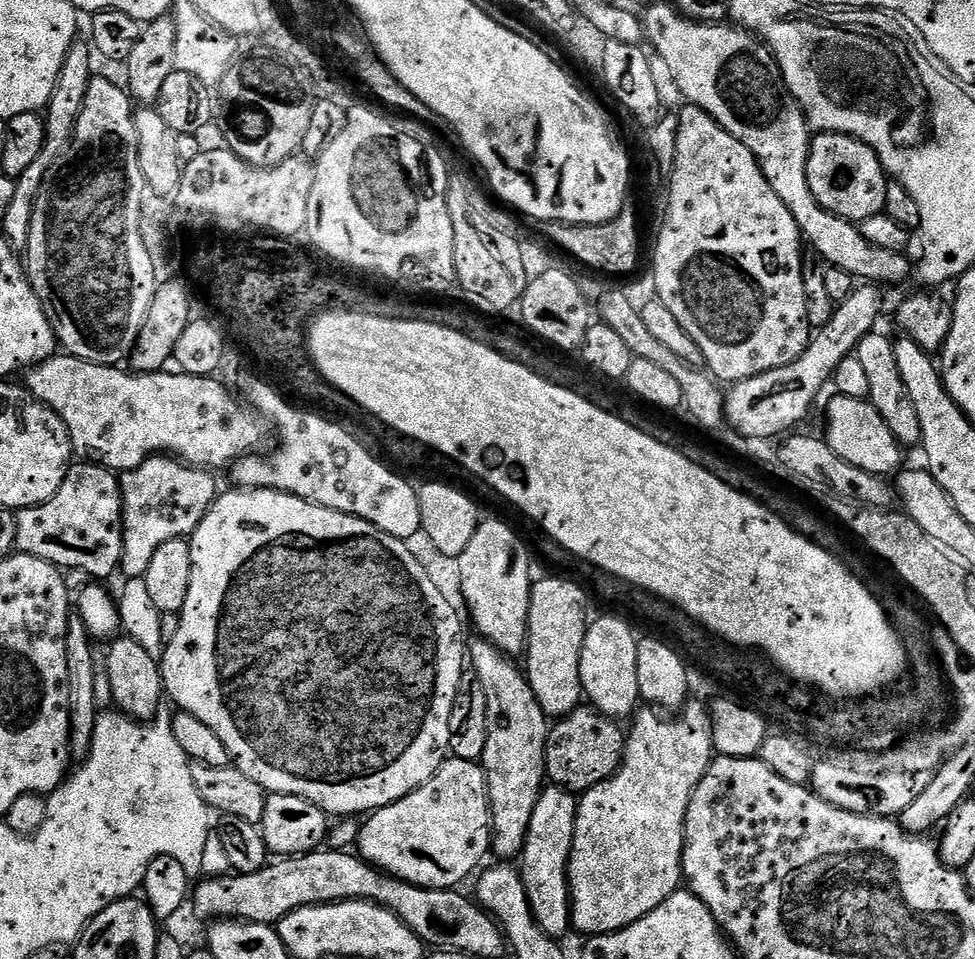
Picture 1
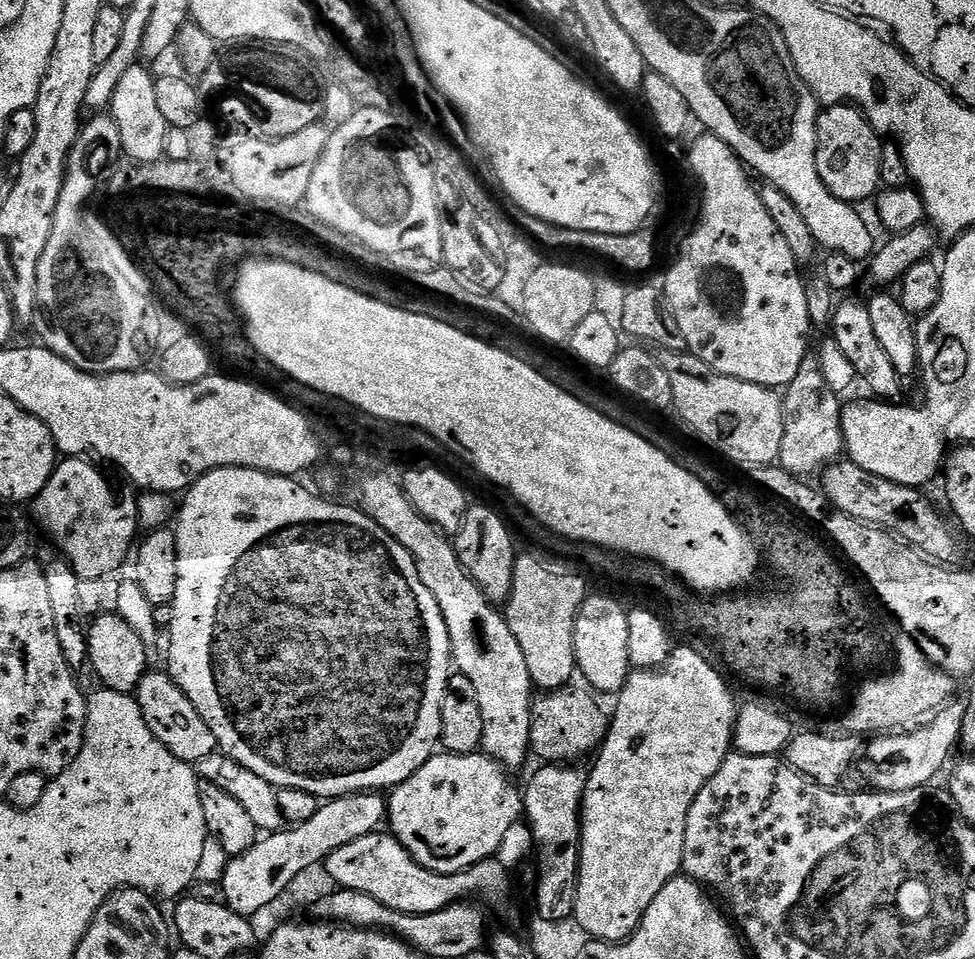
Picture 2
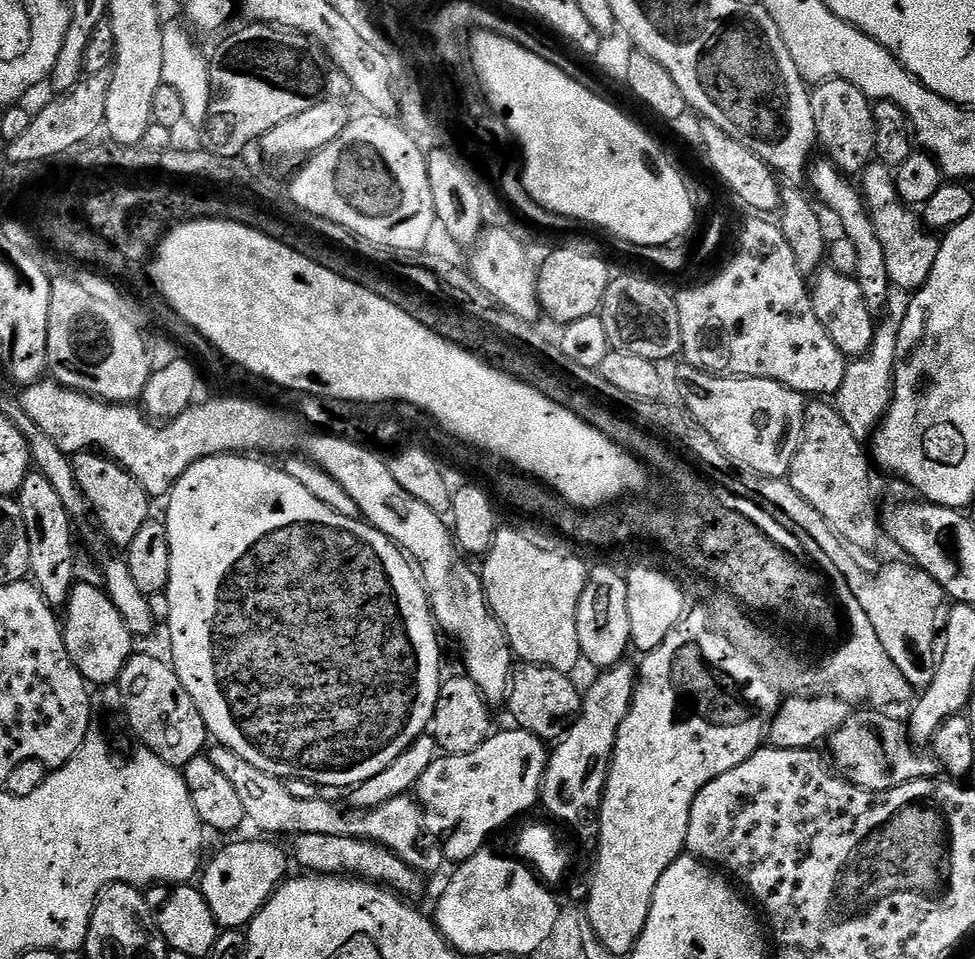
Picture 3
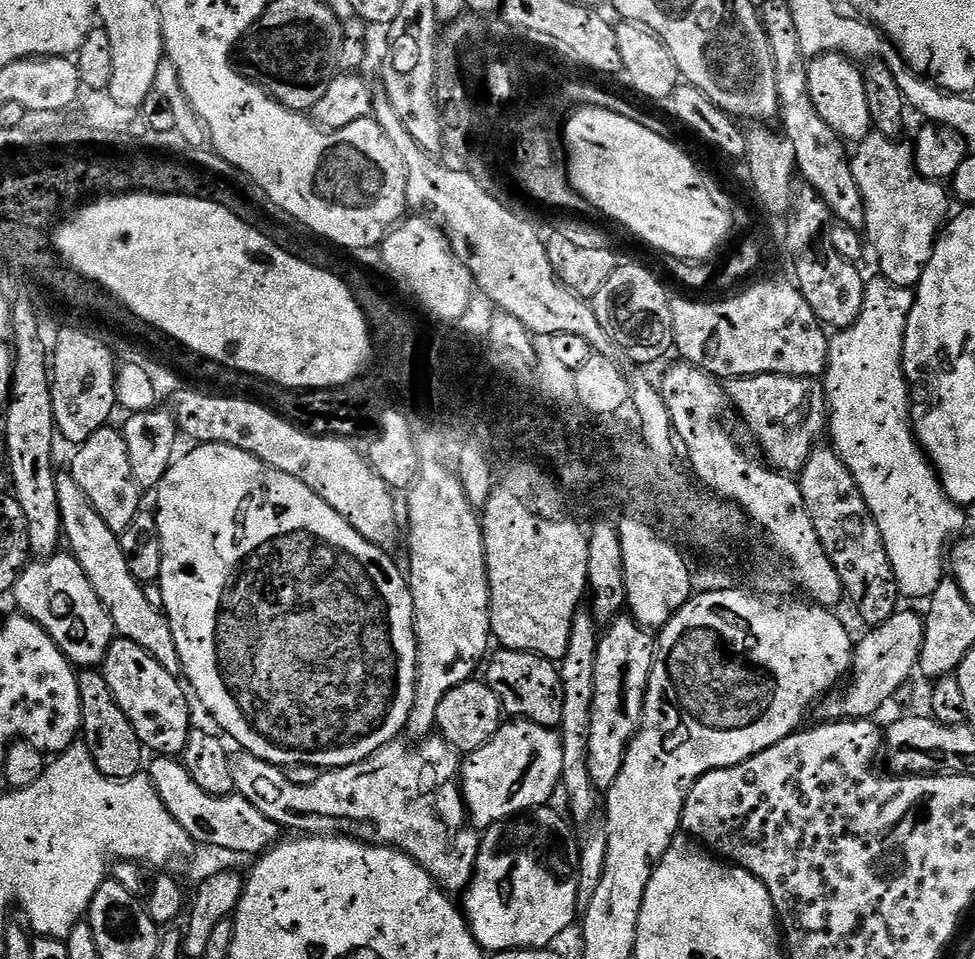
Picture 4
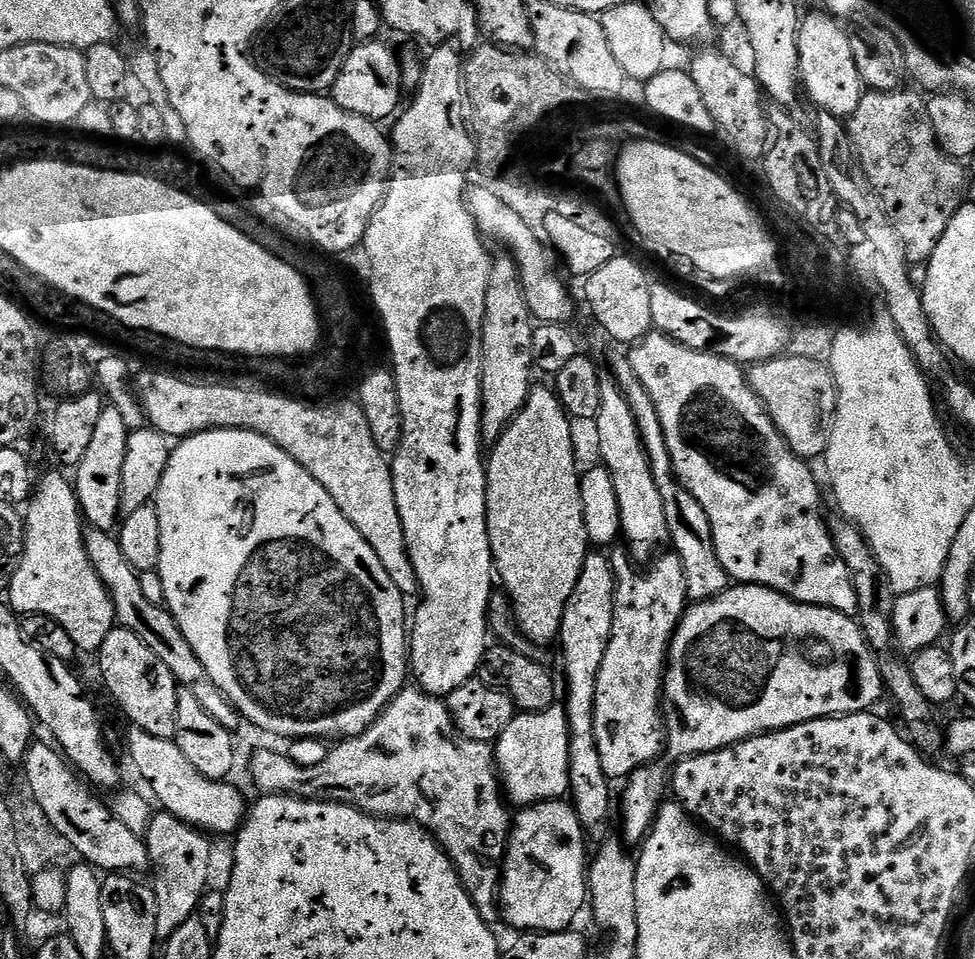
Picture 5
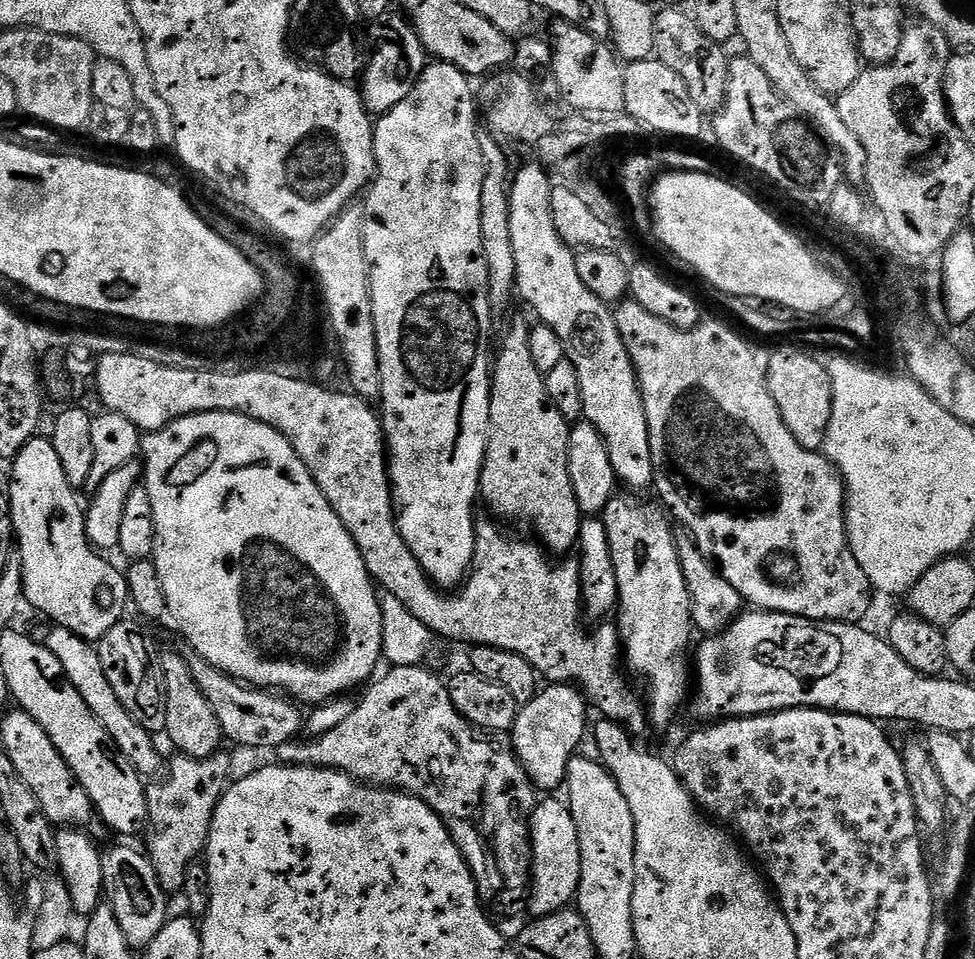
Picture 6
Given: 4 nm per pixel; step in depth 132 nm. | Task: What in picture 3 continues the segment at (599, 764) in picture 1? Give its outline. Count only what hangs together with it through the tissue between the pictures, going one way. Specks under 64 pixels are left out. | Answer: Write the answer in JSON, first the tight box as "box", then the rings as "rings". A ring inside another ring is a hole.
{"box":[506,663,581,742],"rings":[[[521,663],[512,669],[512,683],[508,686],[506,709],[517,729],[534,734],[539,740],[556,742],[580,714],[581,689],[576,689],[573,677],[567,672],[550,670],[546,666]]]}

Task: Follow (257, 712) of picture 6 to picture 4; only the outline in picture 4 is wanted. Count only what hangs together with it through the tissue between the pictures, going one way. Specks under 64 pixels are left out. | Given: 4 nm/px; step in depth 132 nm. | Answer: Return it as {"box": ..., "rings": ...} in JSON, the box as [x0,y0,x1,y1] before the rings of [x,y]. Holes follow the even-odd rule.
{"box":[56,470,184,677],"rings":[[[60,470],[56,474],[58,486],[58,510],[62,510],[62,526],[67,551],[82,566],[86,578],[90,578],[90,586],[94,586],[94,594],[106,606],[110,618],[116,627],[116,636],[134,642],[155,658],[161,666],[166,666],[170,674],[179,677],[184,671],[182,658],[178,656],[178,645],[174,642],[174,634],[170,630],[168,617],[157,605],[151,604],[144,593],[144,585],[130,574],[130,566],[126,566],[126,554],[122,554],[120,537],[94,510],[90,498],[86,498],[86,490],[74,482],[67,471]]]}

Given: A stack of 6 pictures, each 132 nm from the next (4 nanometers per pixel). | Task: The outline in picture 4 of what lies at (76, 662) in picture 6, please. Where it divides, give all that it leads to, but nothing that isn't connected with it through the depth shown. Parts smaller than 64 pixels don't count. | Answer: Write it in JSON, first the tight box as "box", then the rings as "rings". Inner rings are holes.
{"box":[146,756,281,858],"rings":[[[156,756],[153,761],[153,764],[149,763],[146,768],[148,779],[156,787],[158,798],[162,798],[166,810],[170,810],[174,822],[178,822],[178,826],[182,826],[182,830],[186,830],[186,834],[190,834],[190,838],[197,845],[209,844],[210,847],[221,848],[224,852],[237,852],[240,856],[256,858],[267,852],[269,848],[275,848],[277,844],[281,843],[280,824],[270,822],[270,818],[266,818],[266,814],[262,814],[262,810],[250,806],[250,802],[246,802],[246,798],[235,794],[230,796],[206,794],[206,790],[202,790],[202,786],[198,786],[198,782],[194,782],[194,778],[190,778],[190,774],[184,769],[184,765],[179,759],[171,756]]]}

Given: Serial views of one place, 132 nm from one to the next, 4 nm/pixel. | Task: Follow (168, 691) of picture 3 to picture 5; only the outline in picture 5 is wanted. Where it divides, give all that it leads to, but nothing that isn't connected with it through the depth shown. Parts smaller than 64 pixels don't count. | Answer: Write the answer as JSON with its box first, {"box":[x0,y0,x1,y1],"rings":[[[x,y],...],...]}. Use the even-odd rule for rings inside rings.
{"box":[98,627,180,738],"rings":[[[114,627],[106,634],[106,642],[102,642],[98,653],[100,659],[100,676],[108,687],[110,695],[116,699],[118,707],[131,727],[146,730],[146,734],[154,734],[154,738],[175,737],[176,715],[178,714],[178,698],[180,697],[176,679],[166,670],[162,658],[134,634],[134,630]]]}

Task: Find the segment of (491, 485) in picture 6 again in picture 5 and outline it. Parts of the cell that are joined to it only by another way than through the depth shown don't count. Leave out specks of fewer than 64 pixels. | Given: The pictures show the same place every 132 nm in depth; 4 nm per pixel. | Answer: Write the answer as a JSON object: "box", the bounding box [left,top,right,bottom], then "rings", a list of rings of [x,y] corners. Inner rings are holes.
{"box":[486,387,590,646],"rings":[[[533,387],[528,395],[526,406],[518,415],[511,420],[502,434],[502,438],[497,444],[491,445],[489,455],[486,460],[486,471],[488,473],[488,485],[486,486],[486,518],[488,519],[488,537],[492,547],[492,562],[495,575],[504,583],[503,591],[510,601],[510,611],[516,621],[516,627],[520,633],[532,641],[537,646],[543,646],[557,639],[562,626],[562,614],[566,614],[566,602],[570,602],[570,594],[574,594],[574,585],[578,583],[578,574],[582,574],[582,562],[586,562],[590,545],[586,534],[586,518],[582,510],[582,494],[580,493],[581,469],[576,469],[576,444],[572,441],[572,424],[567,410],[560,402],[560,397],[556,395],[551,387]]]}

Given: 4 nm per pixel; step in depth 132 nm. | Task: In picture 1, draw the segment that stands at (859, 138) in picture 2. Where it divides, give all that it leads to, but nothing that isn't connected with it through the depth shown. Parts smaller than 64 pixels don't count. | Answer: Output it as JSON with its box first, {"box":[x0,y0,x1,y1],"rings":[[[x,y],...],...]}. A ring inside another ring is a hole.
{"box":[806,132,889,222],"rings":[[[837,132],[813,135],[808,146],[806,178],[816,201],[844,220],[859,222],[879,216],[884,211],[889,177],[880,164],[878,154],[853,136]]]}

